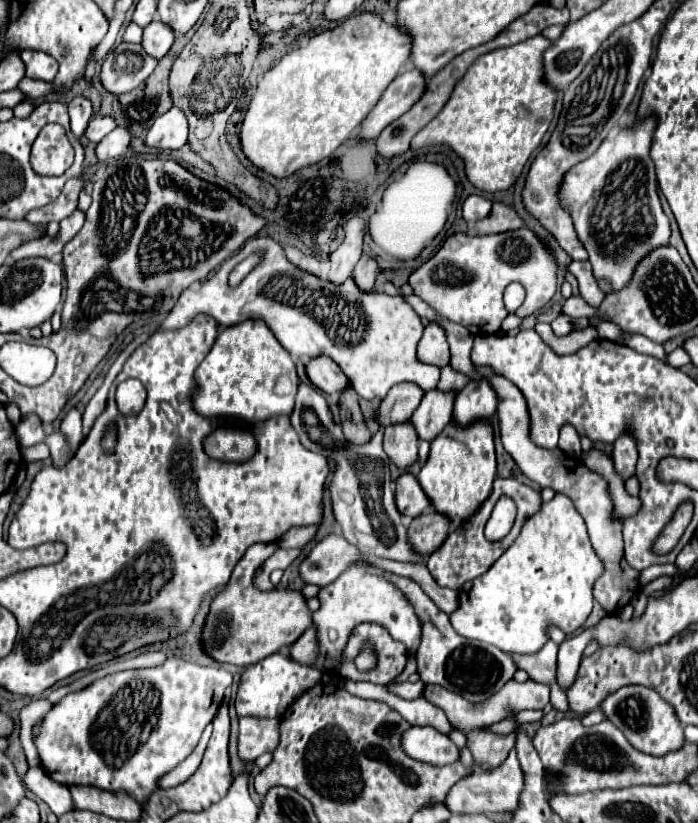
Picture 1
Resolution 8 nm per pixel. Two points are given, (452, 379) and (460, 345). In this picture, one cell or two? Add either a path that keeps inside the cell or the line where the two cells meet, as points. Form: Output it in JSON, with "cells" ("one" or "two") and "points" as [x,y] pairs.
{"cells":"two","points":[[450,364],[452,370],[458,371],[460,372],[460,374],[467,374],[470,378],[472,378],[472,380]]}

